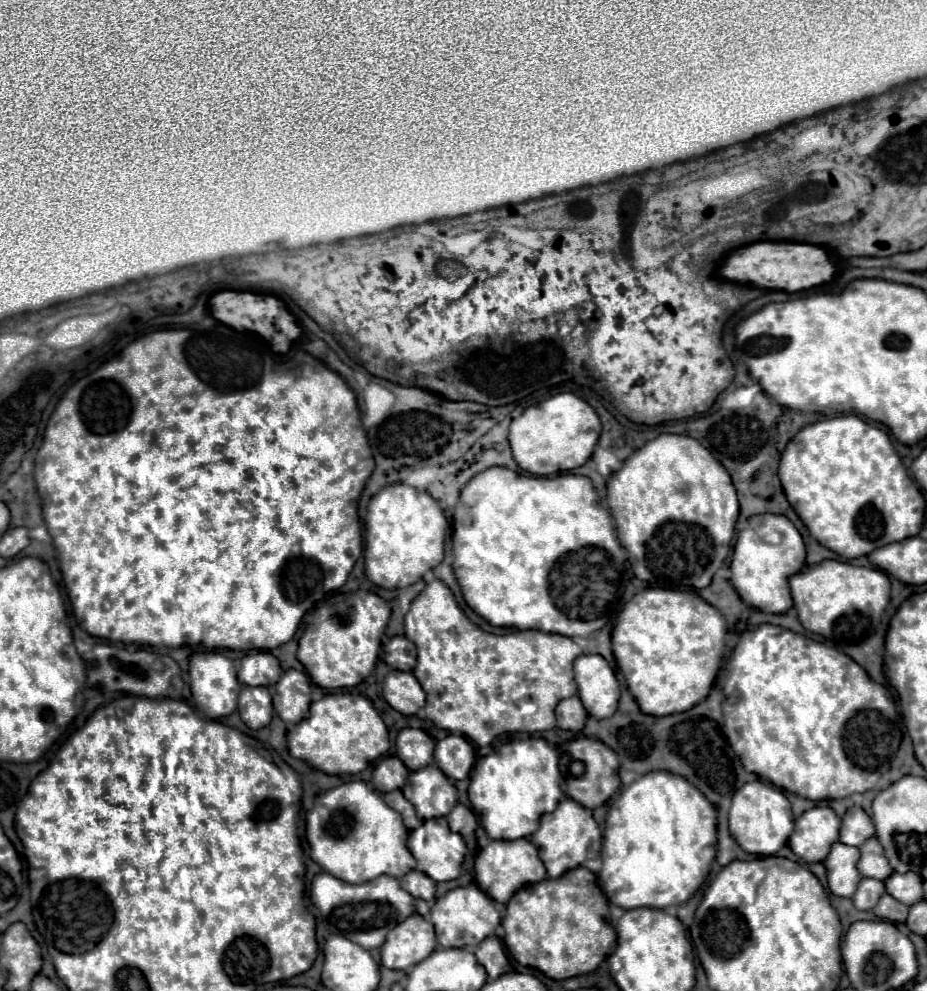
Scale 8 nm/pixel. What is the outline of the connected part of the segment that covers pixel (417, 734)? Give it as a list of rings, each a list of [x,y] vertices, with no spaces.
[[[401,729],[395,741],[397,757],[407,765],[407,769],[417,771],[433,763],[435,741],[423,729]]]

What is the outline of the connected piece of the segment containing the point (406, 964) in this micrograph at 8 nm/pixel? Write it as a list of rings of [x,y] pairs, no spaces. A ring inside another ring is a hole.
[[[413,913],[387,935],[387,941],[381,945],[381,963],[387,969],[405,971],[423,961],[435,945],[433,925],[419,913]]]

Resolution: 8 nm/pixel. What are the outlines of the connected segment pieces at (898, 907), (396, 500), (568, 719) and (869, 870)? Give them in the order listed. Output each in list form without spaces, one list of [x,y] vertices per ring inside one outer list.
[[[883,895],[873,909],[873,913],[877,917],[881,917],[885,921],[891,921],[891,923],[903,923],[907,919],[907,911],[909,911],[909,907],[895,901],[891,895]]]
[[[403,483],[387,485],[371,497],[365,517],[365,573],[383,589],[399,589],[417,583],[429,569],[443,561],[449,524],[439,503],[425,491]]]
[[[577,695],[559,701],[555,715],[557,715],[557,727],[567,731],[581,731],[587,719],[587,711],[583,709],[583,703],[579,701]]]
[[[877,837],[867,839],[859,847],[859,851],[861,851],[861,859],[859,859],[857,869],[859,869],[859,873],[863,877],[873,877],[873,879],[881,879],[883,881],[883,879],[887,879],[893,873],[893,869],[889,867],[889,861],[887,861],[887,857],[883,853],[883,847],[879,845]]]

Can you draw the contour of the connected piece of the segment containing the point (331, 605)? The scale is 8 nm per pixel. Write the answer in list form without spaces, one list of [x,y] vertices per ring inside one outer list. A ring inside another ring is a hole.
[[[353,591],[353,593],[333,593],[327,601],[323,601],[313,613],[311,621],[307,623],[297,649],[297,659],[307,669],[311,681],[323,689],[339,689],[339,687],[355,687],[367,679],[367,675],[373,671],[379,649],[381,649],[381,637],[385,633],[385,625],[389,621],[391,609],[385,599],[371,591]]]

